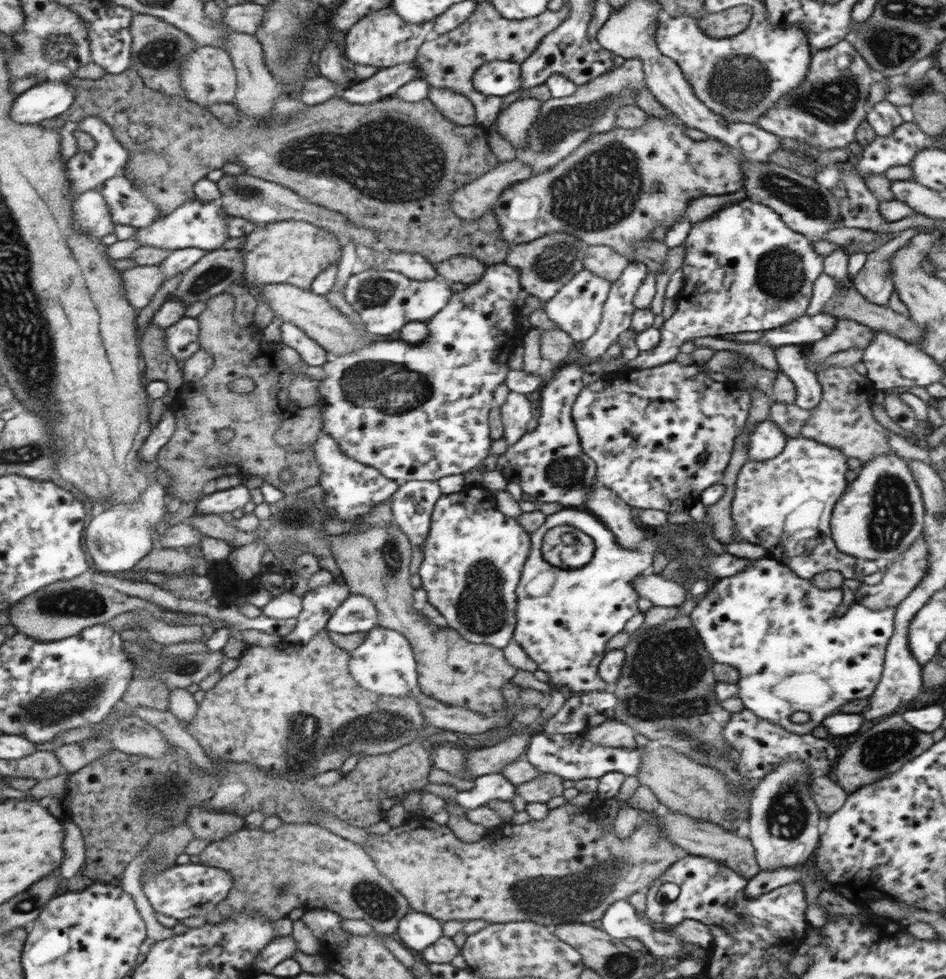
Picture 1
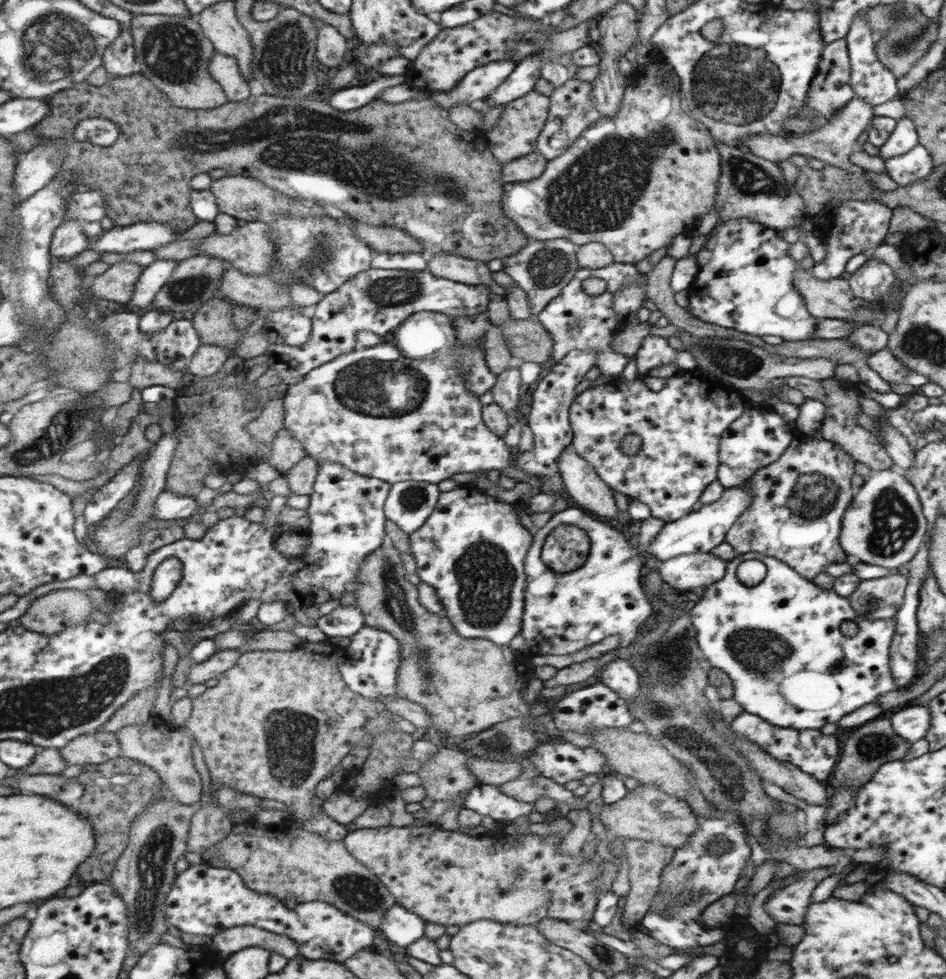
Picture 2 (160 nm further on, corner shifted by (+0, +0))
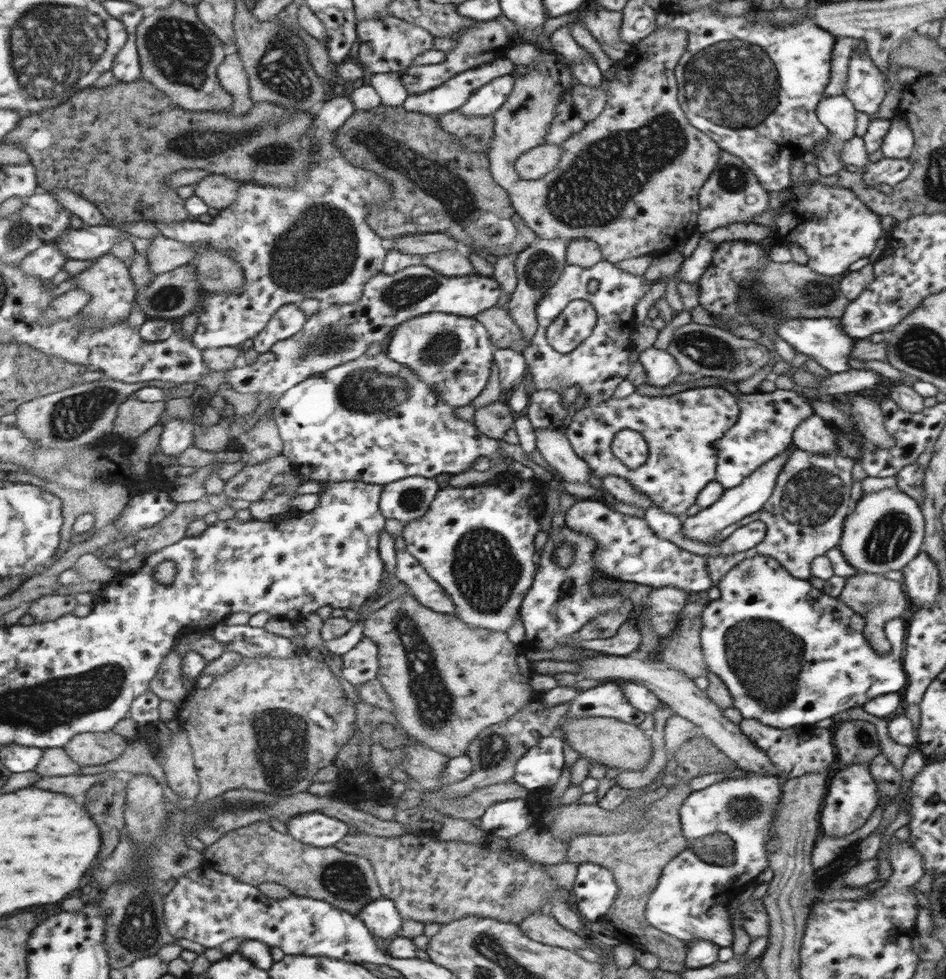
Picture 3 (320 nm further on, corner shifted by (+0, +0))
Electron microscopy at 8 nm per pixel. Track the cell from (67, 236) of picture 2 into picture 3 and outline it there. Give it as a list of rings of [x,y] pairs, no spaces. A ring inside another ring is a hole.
[[[46,243],[22,260],[22,269],[27,276],[36,276],[41,280],[49,280],[57,276],[57,272],[69,261],[56,247],[56,244]]]

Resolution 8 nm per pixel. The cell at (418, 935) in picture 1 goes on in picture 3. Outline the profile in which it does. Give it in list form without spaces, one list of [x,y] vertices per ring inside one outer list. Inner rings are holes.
[[[384,896],[372,900],[357,917],[372,931],[373,936],[378,936],[384,942],[388,942],[395,937],[395,933],[401,926],[401,921],[405,921],[395,911],[393,902],[387,900]]]

